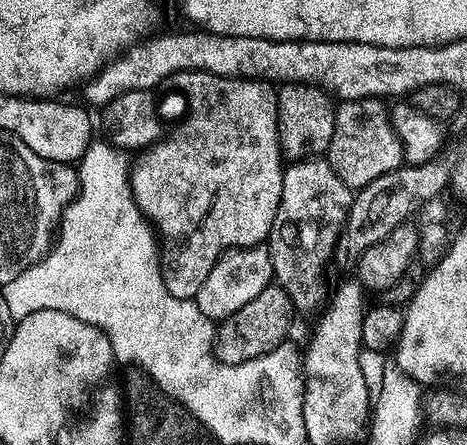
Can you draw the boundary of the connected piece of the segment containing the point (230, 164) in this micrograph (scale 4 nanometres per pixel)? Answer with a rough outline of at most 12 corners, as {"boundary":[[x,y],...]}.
{"boundary":[[185,70],[186,119],[130,171],[166,291],[269,239],[269,82]]}

